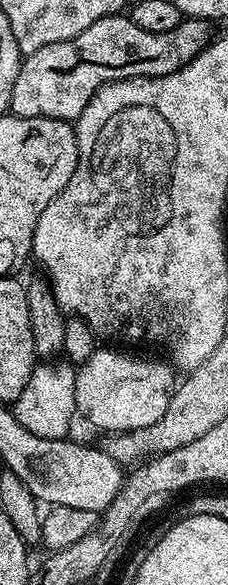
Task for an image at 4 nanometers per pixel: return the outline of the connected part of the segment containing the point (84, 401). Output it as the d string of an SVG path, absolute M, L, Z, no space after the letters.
M96 348L88 361L78 366L75 374L75 408L91 425L108 429L111 435L129 435L135 429L144 429L157 423L165 415L177 384L177 373L166 360L154 361L151 357L138 357L138 352L118 353L115 349Z

